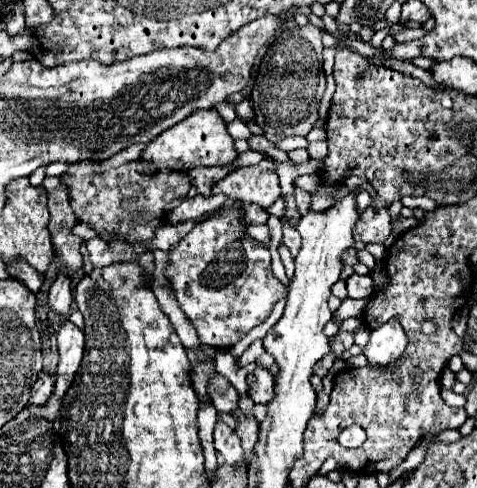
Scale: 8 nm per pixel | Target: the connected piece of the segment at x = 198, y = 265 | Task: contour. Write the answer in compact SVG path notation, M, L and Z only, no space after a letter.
M230 201L222 213L196 225L168 251L166 279L170 281L184 315L196 327L200 343L222 351L238 343L252 327L264 323L272 313L274 303L288 293L272 275L268 247L248 237L244 227L238 203Z

